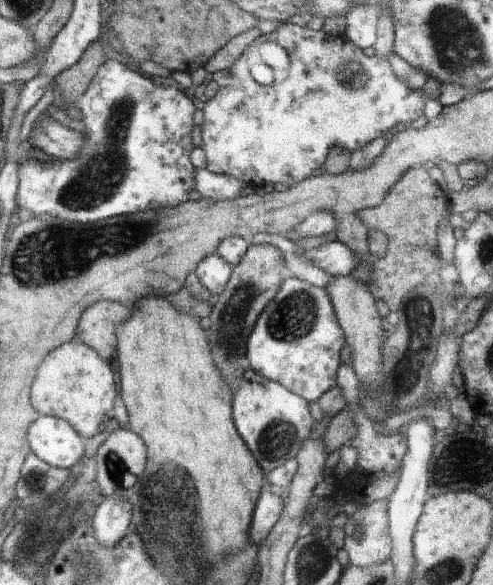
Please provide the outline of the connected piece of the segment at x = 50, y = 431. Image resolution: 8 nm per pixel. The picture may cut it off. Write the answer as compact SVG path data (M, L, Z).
M39 414L39 419L40 421L36 420L31 425L31 429L28 432L32 452L36 454L36 457L40 457L44 463L48 463L48 465L70 469L83 457L85 447L82 445L82 441L86 440L80 437L79 431L70 425L68 421L42 414Z

